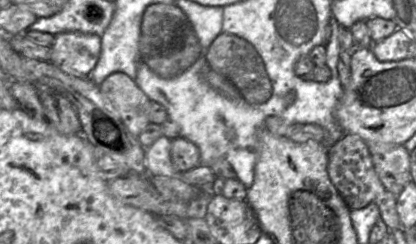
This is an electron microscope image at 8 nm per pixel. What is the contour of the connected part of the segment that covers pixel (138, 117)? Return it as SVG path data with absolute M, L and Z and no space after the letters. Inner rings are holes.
M122 72L110 74L100 85L103 96L119 113L128 131L138 137L147 127L151 100Z

